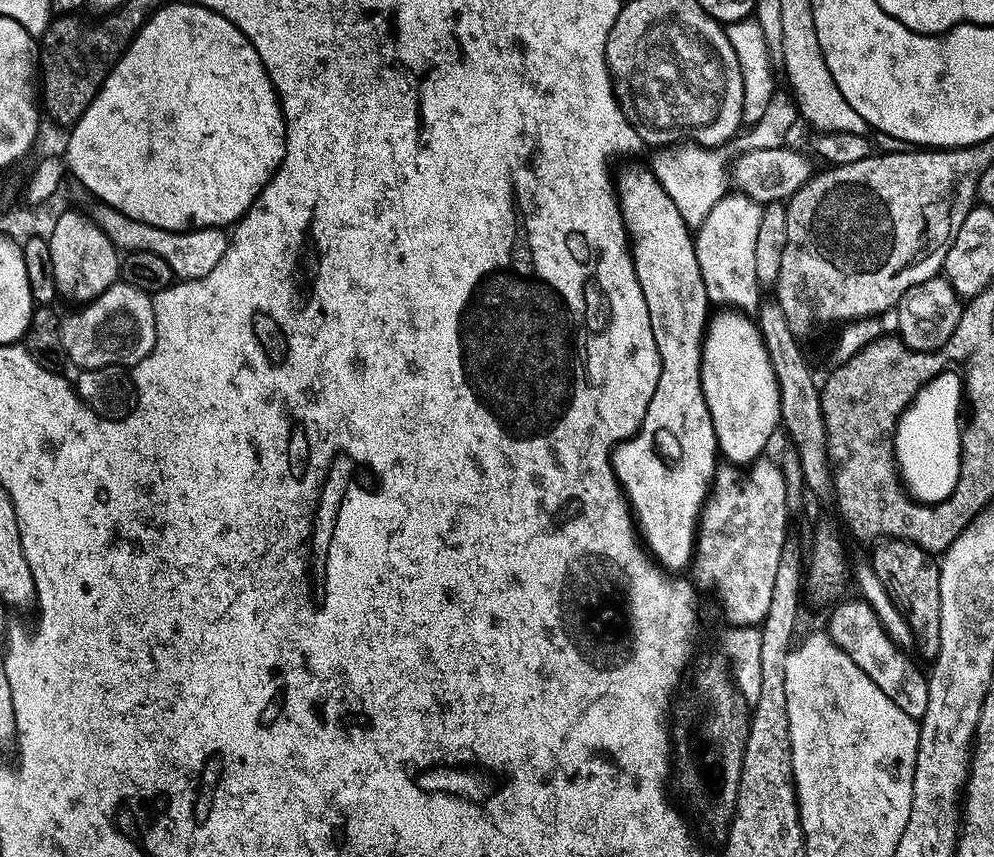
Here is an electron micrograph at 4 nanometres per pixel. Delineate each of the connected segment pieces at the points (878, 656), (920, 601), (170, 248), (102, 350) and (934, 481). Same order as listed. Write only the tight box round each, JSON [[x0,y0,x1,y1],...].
[[826,598,928,718],[871,538,940,661],[94,206,230,280],[60,282,156,369],[893,370,965,496]]

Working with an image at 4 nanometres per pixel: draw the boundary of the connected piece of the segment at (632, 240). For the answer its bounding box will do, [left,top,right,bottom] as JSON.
[615,167,718,570]

